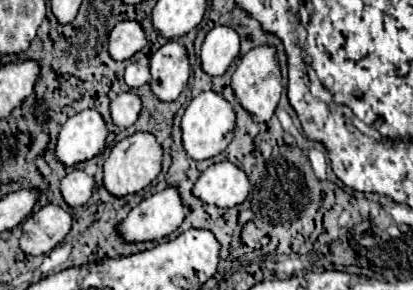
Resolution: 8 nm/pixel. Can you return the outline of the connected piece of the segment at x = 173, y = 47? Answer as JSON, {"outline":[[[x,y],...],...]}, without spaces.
{"outline":[[[168,40],[154,52],[150,60],[150,74],[152,92],[164,102],[174,102],[190,78],[186,48],[176,40]]]}

